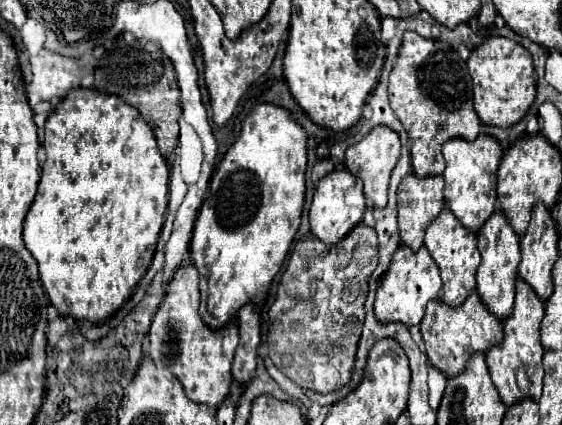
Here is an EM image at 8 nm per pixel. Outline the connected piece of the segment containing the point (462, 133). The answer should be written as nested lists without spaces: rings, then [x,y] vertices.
[[[406,31],[396,65],[390,73],[390,105],[396,109],[410,137],[412,169],[418,177],[442,175],[442,143],[450,137],[476,139],[480,133],[480,117],[472,105],[472,77],[466,61],[440,39],[420,37],[416,31]]]

